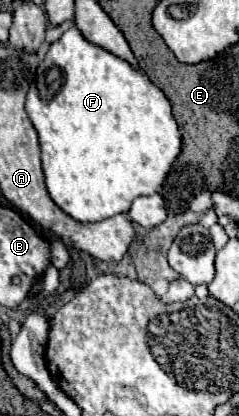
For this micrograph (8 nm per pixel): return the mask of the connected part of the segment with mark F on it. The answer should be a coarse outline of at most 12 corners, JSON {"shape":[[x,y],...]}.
{"shape":[[73,26],[26,95],[47,192],[127,214],[181,152],[145,72]]}

